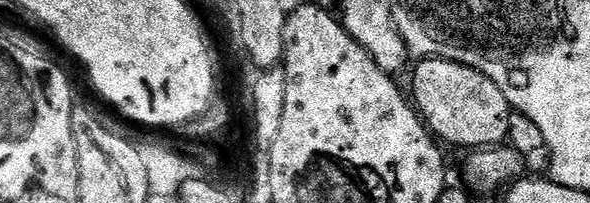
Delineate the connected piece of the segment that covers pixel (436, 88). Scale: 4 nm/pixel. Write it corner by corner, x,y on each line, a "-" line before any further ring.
429,57
418,62
415,79
411,85
415,91
413,104
428,130
440,142
448,141
451,145
464,145
464,150
478,151
484,147
498,147
507,141
509,119
512,115
511,104
501,95
501,87
493,83
481,71
456,61
443,61
439,57

